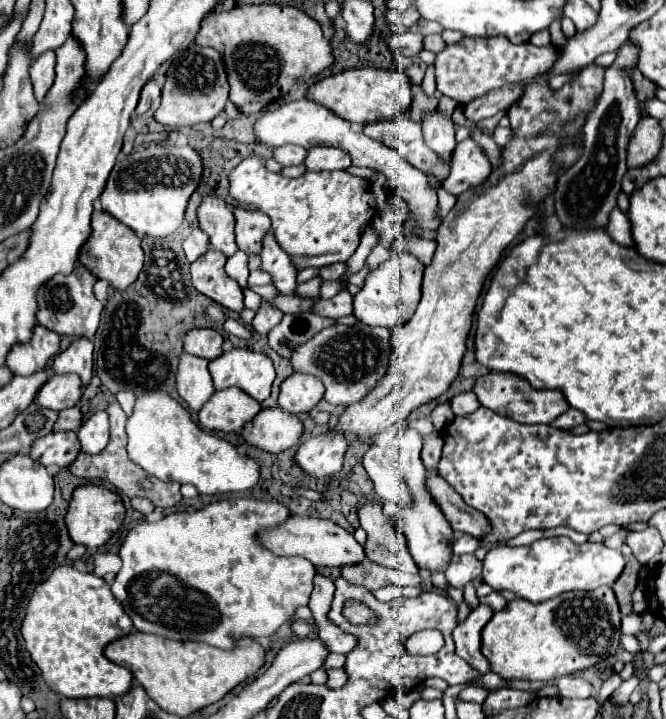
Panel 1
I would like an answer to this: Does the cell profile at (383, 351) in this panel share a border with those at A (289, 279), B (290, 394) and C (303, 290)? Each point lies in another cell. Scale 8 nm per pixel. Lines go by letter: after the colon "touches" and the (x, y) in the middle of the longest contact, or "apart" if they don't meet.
A: apart
B: touches (315, 377)
C: apart

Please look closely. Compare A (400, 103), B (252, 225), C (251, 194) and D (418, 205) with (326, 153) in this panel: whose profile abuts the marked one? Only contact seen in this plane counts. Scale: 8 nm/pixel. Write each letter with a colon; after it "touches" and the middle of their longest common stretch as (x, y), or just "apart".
A: apart
B: apart
C: touches (326, 170)
D: touches (335, 147)

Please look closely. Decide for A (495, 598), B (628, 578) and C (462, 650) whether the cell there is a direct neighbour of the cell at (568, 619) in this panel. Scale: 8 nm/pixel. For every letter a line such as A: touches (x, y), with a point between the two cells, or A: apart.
A: touches (501, 609)
B: touches (616, 600)
C: touches (481, 642)

